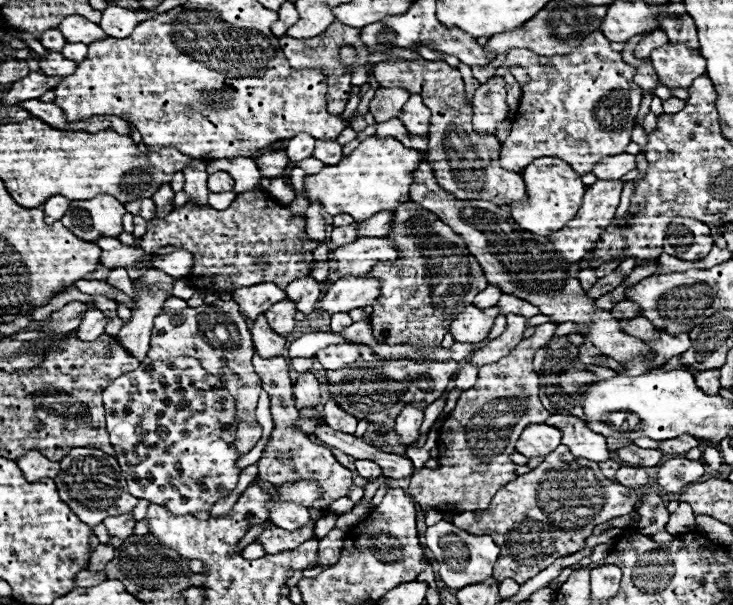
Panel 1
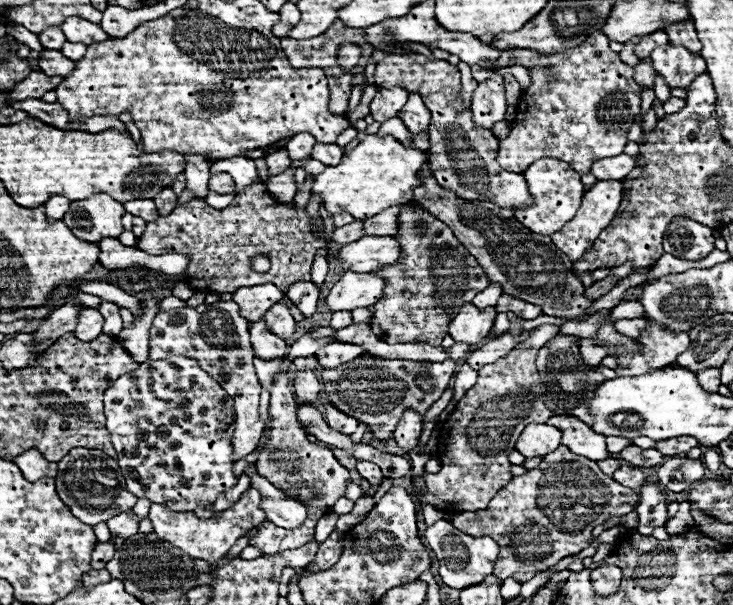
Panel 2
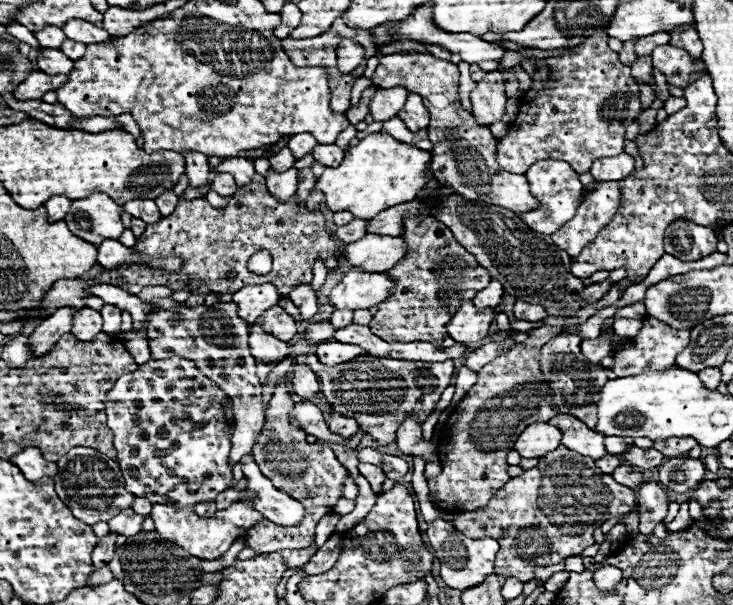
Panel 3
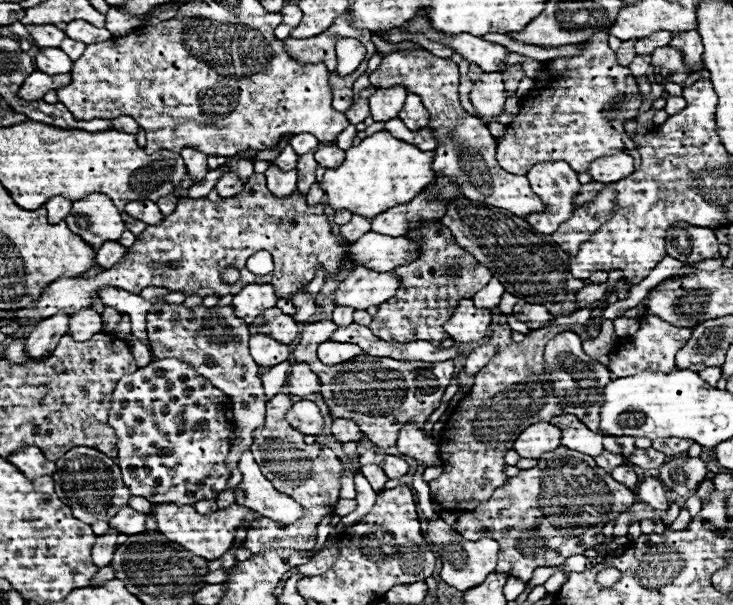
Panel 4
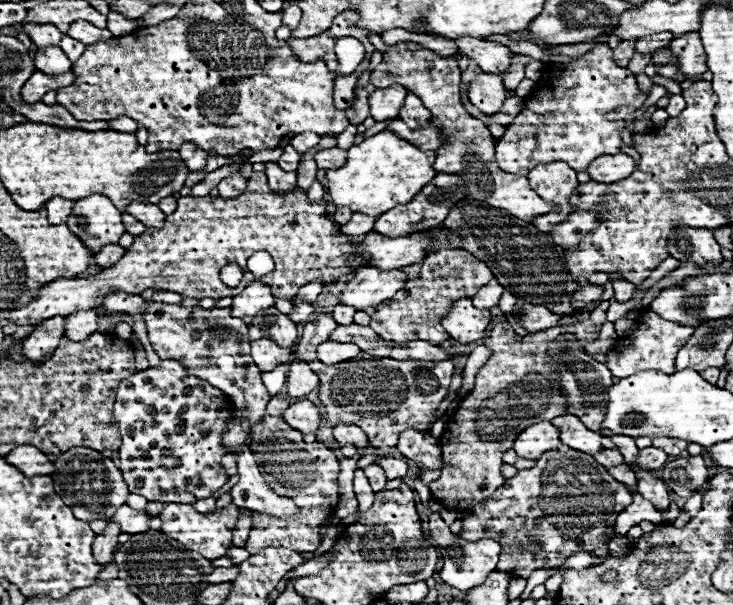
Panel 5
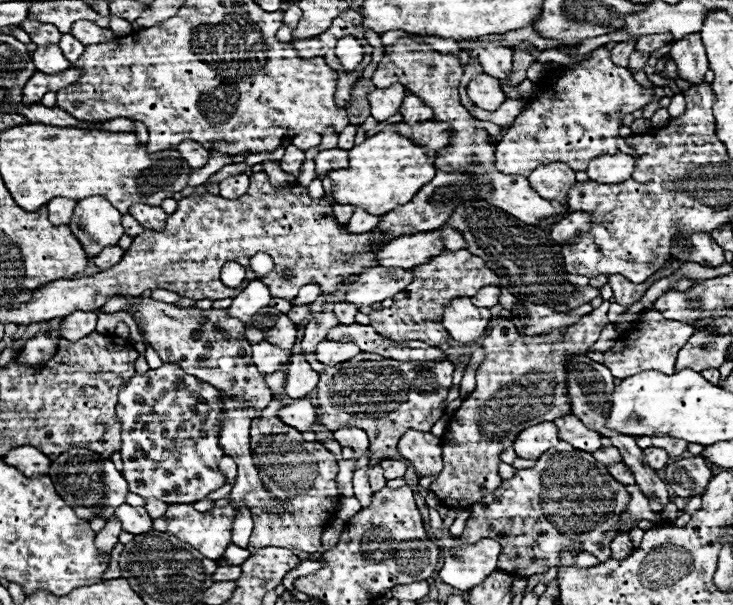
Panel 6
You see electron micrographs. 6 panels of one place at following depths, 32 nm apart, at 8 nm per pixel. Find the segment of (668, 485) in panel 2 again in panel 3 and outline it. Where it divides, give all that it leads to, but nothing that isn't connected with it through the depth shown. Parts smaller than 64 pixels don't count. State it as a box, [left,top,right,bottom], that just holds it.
[658,458,706,494]

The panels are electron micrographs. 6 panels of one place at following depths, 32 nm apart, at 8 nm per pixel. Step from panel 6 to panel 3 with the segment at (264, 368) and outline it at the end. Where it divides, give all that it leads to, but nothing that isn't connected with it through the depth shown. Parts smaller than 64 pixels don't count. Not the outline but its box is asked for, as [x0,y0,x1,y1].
[250,324,288,362]

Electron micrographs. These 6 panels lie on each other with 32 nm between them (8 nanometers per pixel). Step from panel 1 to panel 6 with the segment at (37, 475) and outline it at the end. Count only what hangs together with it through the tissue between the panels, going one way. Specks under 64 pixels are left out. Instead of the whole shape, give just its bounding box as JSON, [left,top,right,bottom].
[2,446,52,478]

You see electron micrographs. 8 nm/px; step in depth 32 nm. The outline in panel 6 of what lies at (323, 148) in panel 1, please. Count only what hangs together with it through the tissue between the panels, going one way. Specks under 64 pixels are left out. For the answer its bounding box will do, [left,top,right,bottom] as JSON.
[314,148,348,172]

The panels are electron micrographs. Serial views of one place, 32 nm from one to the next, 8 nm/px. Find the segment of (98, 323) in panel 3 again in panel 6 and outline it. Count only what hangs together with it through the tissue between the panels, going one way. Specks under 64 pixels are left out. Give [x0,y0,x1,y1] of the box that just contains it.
[62,312,96,342]

